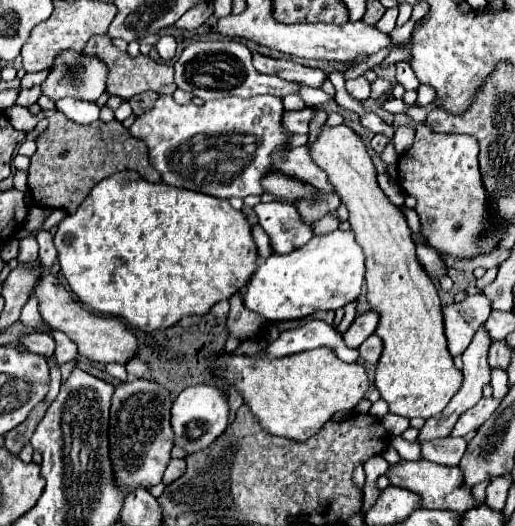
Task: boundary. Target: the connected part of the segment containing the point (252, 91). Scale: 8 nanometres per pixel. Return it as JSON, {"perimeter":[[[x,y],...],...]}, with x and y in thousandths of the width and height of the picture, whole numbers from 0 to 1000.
{"perimeter":[[[423,74],[423,78],[377,78],[369,82],[350,108],[338,116],[338,154],[346,169],[357,169],[373,177],[377,184],[388,184],[396,192],[408,188],[431,188],[431,184],[493,184],[493,181],[563,181],[575,177],[575,158],[551,154],[536,143],[509,143],[493,131],[485,97],[474,82],[458,74]]]}

